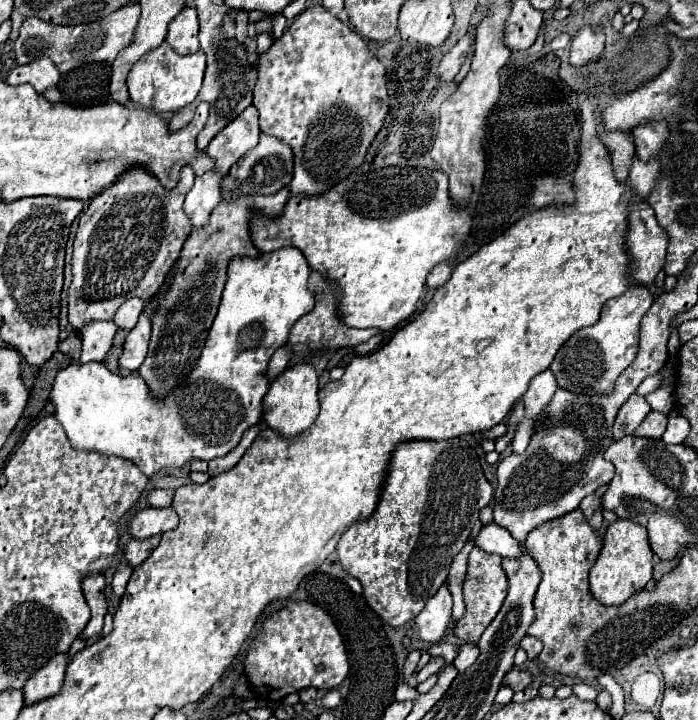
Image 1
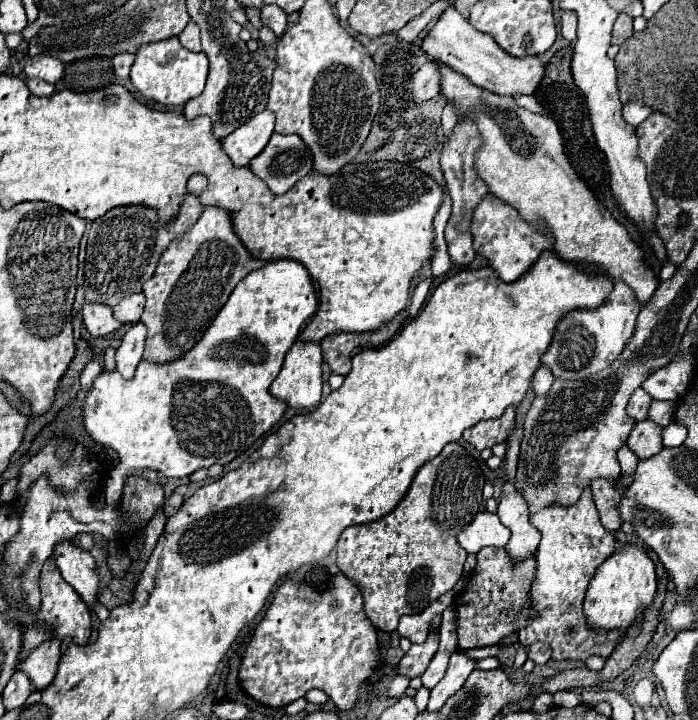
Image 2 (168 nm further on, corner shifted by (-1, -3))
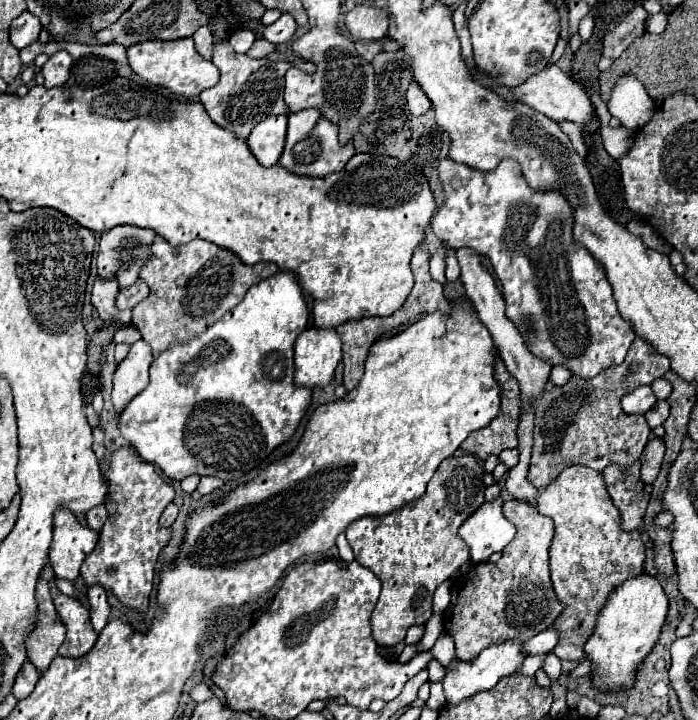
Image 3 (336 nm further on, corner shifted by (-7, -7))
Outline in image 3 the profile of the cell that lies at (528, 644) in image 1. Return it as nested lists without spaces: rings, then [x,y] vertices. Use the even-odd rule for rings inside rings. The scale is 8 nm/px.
[[[549,653],[547,663],[543,665],[543,669],[545,669],[545,673],[549,675],[549,679],[551,679],[551,681],[557,681],[557,677],[561,675],[561,661],[559,661],[553,653]]]

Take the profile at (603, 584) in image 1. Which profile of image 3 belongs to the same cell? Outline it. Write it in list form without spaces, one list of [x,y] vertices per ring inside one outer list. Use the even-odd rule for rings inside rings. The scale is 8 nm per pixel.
[[[647,573],[629,579],[609,595],[607,605],[599,613],[595,633],[585,643],[585,655],[591,661],[591,679],[599,691],[623,691],[635,685],[639,665],[659,641],[667,611],[669,601],[661,583]]]

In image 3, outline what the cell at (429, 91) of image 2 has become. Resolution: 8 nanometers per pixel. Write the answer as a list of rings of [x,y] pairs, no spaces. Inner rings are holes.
[[[411,81],[409,89],[407,89],[407,107],[415,117],[419,117],[419,115],[423,115],[431,109],[431,103],[429,103],[427,95],[423,93],[423,89],[419,89],[415,85],[415,81]]]

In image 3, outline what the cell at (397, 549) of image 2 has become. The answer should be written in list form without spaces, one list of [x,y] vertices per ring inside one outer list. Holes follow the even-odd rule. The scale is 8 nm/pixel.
[[[453,455],[439,465],[423,497],[383,517],[355,519],[351,527],[347,527],[347,541],[355,553],[355,561],[373,571],[383,585],[381,597],[371,615],[373,639],[379,647],[393,647],[401,643],[411,625],[425,625],[429,621],[429,617],[433,615],[431,601],[437,585],[447,581],[455,571],[459,571],[469,561],[467,543],[459,539],[457,527],[461,527],[461,523],[485,501],[483,491],[485,491],[483,467],[479,465],[479,461],[473,455]]]

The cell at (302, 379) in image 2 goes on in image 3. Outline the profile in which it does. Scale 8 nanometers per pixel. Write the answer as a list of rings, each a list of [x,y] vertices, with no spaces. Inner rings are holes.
[[[307,327],[295,341],[295,367],[297,385],[303,387],[327,387],[333,379],[333,371],[341,361],[341,337],[335,329]]]

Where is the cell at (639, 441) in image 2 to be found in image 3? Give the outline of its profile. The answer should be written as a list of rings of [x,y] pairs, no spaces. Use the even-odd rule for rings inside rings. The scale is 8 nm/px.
[[[651,439],[641,455],[641,481],[643,483],[653,483],[661,471],[661,463],[663,463],[663,455],[665,455],[665,445],[661,439]]]

